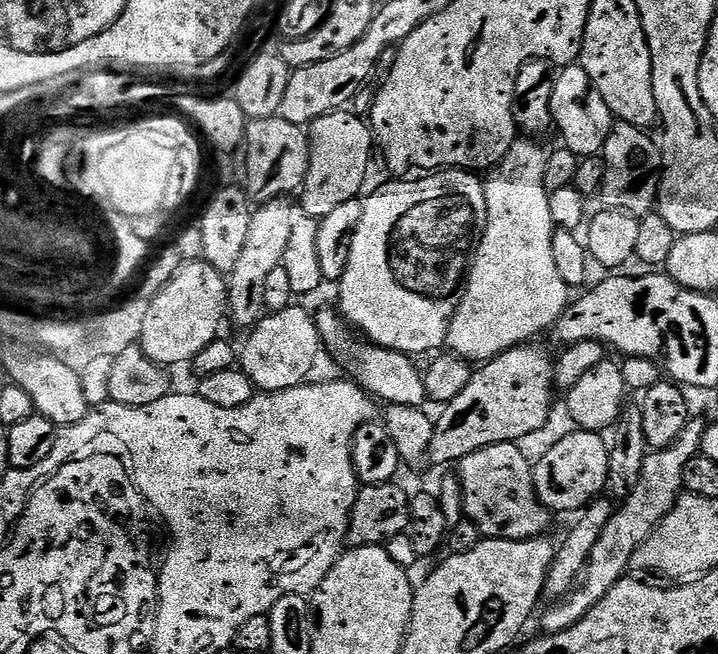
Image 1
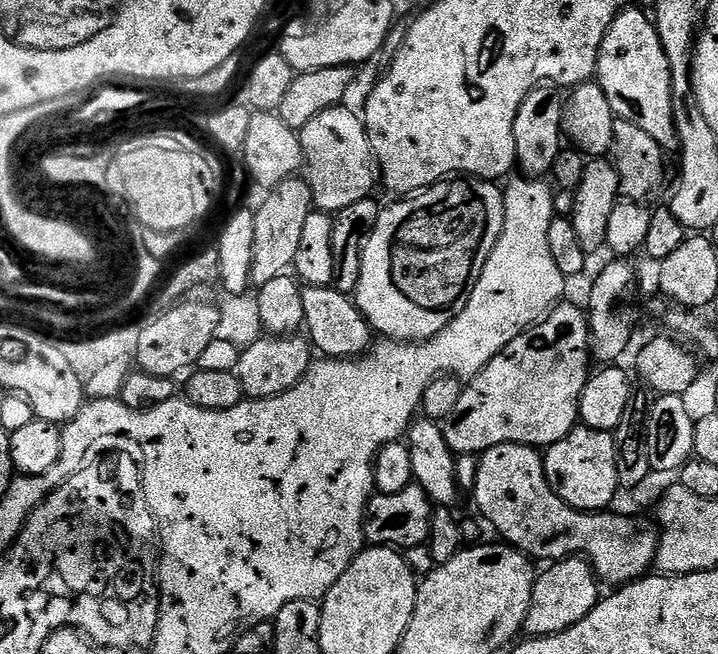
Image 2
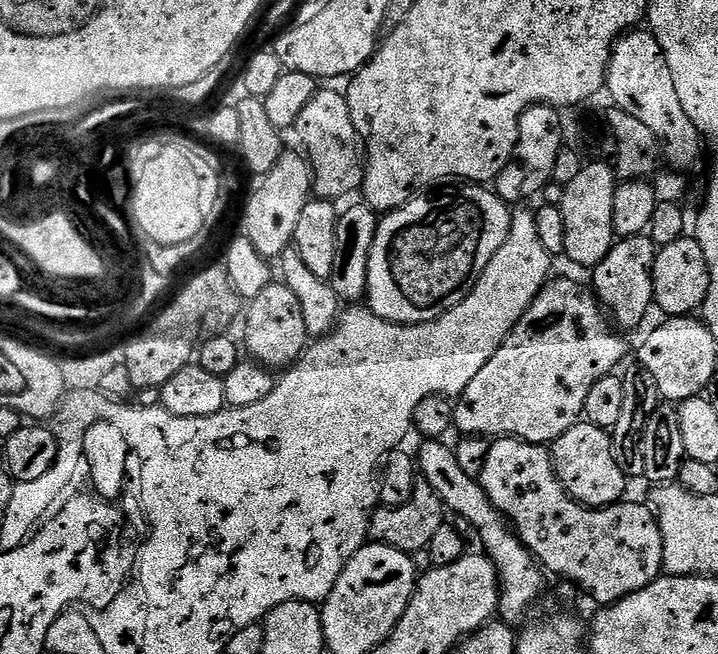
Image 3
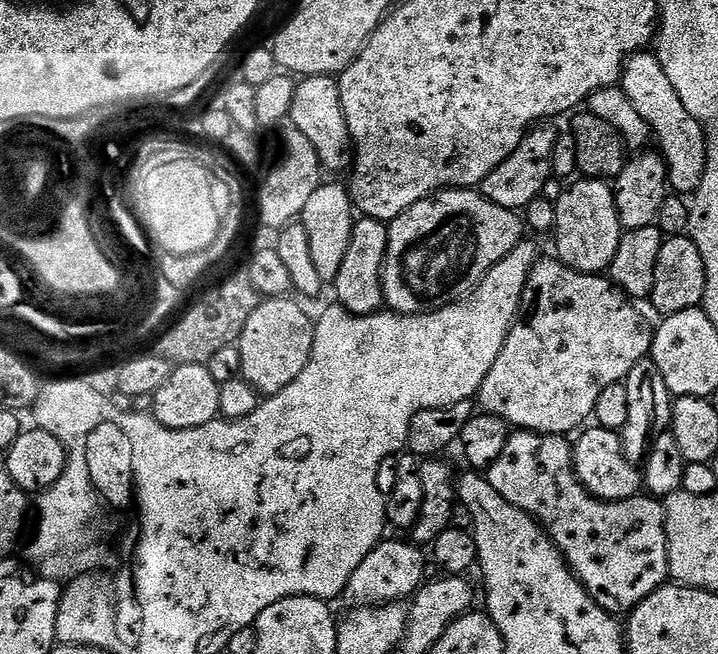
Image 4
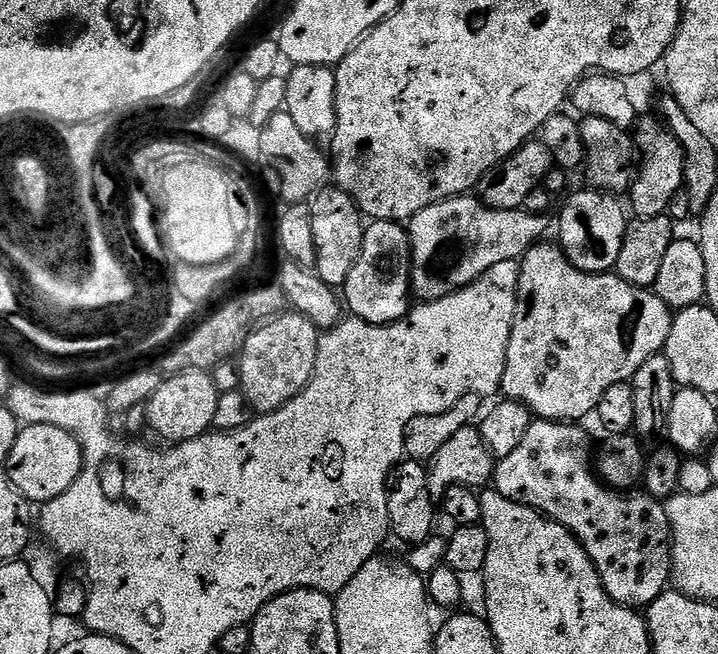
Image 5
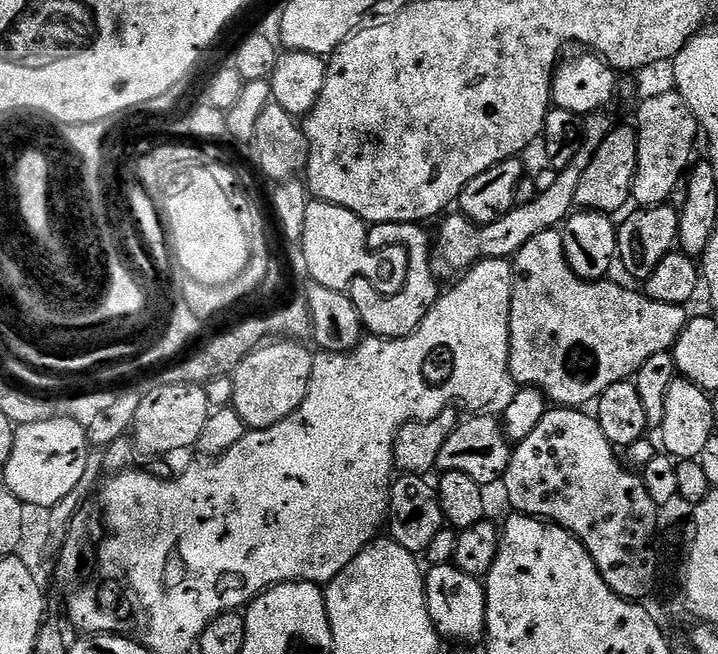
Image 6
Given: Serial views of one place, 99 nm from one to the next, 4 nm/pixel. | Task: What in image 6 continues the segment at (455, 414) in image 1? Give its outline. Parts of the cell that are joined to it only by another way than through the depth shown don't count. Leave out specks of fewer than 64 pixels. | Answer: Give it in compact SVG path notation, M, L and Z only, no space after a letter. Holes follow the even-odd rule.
M555 228L546 230L542 234L534 234L522 250L518 250L512 266L512 313L510 314L510 354L508 355L508 370L511 379L517 380L517 385L525 388L538 388L553 405L565 408L583 409L599 400L600 395L610 386L618 382L635 377L637 370L646 362L646 358L654 358L654 354L662 354L676 347L676 340L682 334L684 327L688 325L689 313L684 313L685 309L679 304L667 304L652 300L643 291L635 292L632 288L619 288L616 284L611 284L611 279L583 280L568 265L567 254L564 252L564 237Z

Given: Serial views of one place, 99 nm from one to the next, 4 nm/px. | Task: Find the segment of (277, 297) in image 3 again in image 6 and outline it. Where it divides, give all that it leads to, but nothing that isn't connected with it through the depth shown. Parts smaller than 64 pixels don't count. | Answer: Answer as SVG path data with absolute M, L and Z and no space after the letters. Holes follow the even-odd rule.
M273 340L254 349L232 373L234 398L231 408L242 418L245 429L269 428L278 426L308 396L310 374L312 373L313 349L298 340Z

